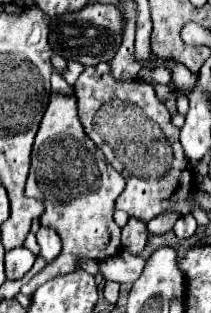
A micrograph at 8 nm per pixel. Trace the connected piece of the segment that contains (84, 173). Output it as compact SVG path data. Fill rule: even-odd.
M52 93L48 109L42 117L36 143L32 149L32 167L26 181L26 197L38 197L44 201L46 211L40 219L42 225L50 225L62 239L60 255L36 273L20 293L32 297L32 291L44 281L78 269L80 259L104 261L122 251L120 227L114 223L114 201L124 191L126 179L118 173L104 153L84 133L78 119L76 95Z

